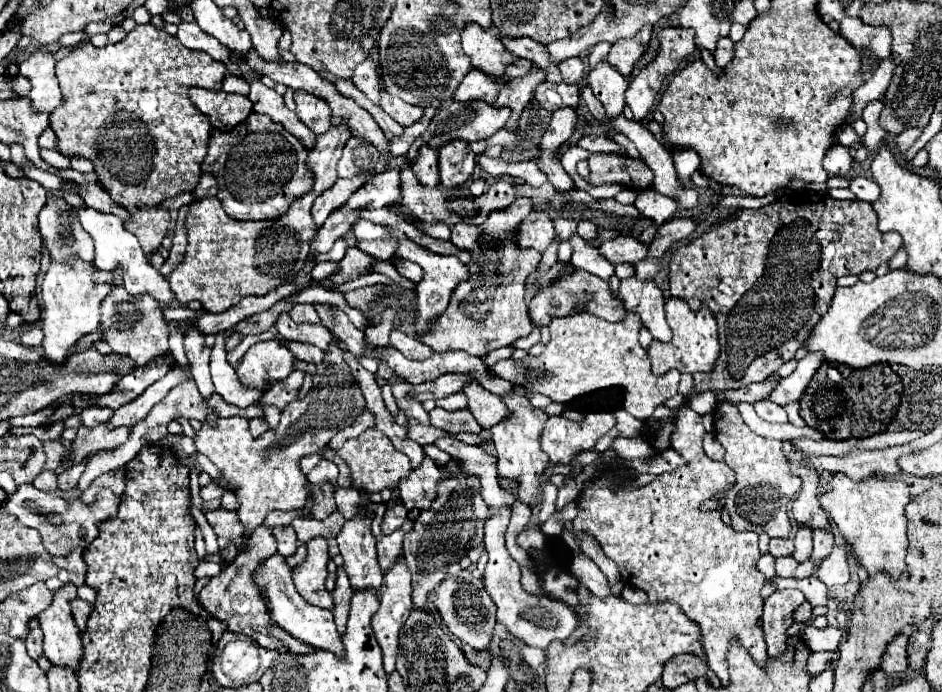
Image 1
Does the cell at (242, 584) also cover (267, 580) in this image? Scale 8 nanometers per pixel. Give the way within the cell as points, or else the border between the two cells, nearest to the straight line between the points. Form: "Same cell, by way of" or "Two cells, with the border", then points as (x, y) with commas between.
Two cells, with the border (278, 553), (263, 559), (258, 564), (256, 571), (253, 573), (252, 580), (259, 587), (261, 595), (266, 599), (271, 621), (294, 638), (313, 646)

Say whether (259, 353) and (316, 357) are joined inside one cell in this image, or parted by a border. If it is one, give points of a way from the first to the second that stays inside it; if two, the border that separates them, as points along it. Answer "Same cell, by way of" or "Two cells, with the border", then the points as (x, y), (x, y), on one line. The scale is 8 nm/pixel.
Two cells, with the border (278, 339), (281, 343), (284, 343), (288, 347), (288, 350), (292, 351), (292, 354), (295, 355), (295, 359)

